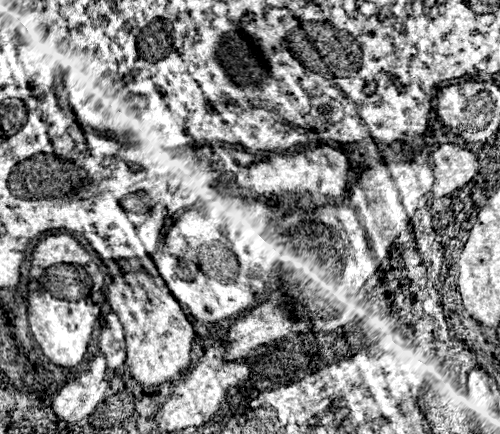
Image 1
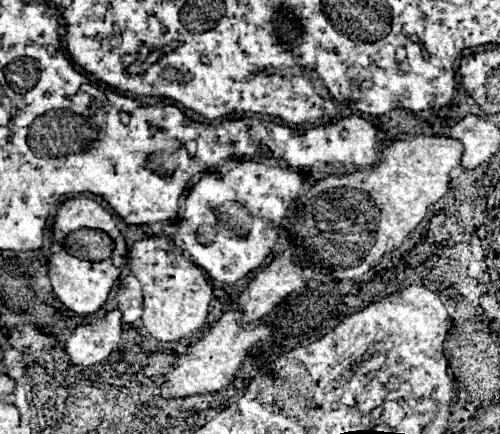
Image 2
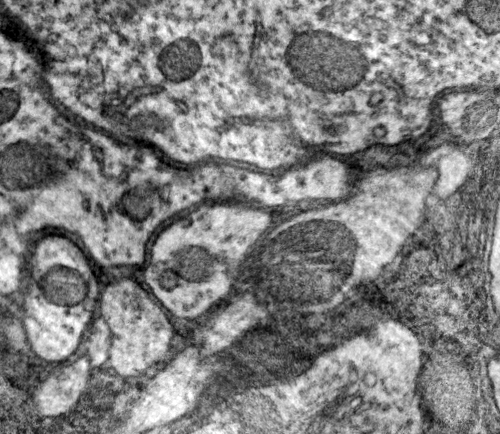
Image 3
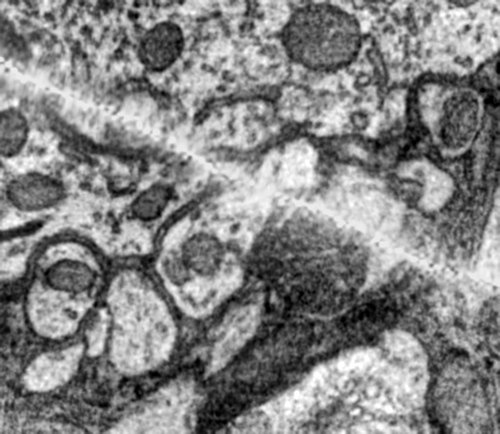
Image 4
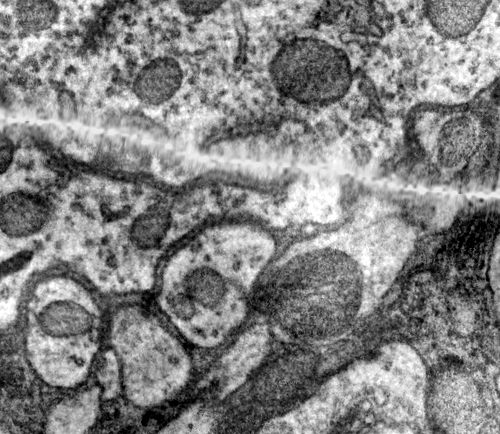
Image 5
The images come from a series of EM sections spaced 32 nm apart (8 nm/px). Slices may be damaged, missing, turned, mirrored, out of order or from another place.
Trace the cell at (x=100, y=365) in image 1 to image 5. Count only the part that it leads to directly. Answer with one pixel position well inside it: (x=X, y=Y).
(x=69, y=419)

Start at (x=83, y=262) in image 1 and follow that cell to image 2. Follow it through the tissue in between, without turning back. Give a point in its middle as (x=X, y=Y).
(x=85, y=213)

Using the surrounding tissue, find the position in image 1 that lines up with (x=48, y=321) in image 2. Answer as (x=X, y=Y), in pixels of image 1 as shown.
(x=30, y=378)

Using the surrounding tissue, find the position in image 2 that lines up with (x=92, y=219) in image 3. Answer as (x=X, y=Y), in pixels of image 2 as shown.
(x=119, y=180)

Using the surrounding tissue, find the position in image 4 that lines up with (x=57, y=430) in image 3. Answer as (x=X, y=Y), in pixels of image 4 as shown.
(x=45, y=407)

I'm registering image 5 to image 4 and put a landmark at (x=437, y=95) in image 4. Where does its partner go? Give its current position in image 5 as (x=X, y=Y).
(x=435, y=120)

